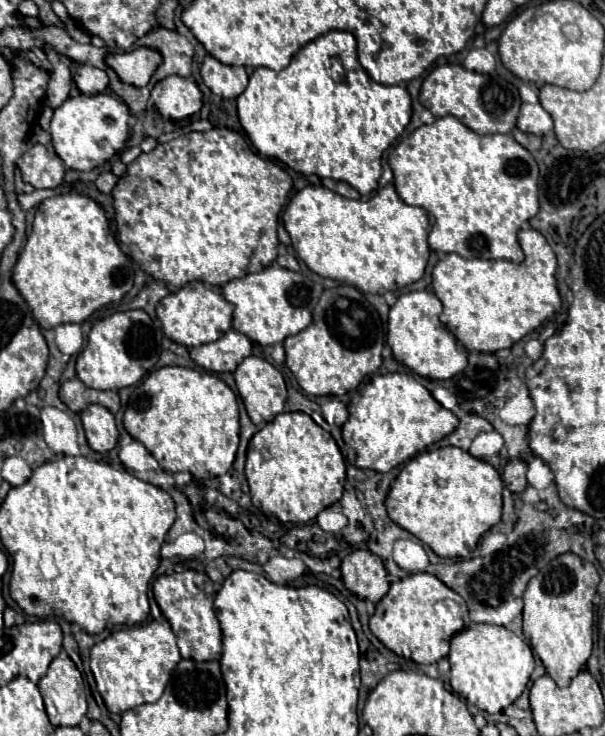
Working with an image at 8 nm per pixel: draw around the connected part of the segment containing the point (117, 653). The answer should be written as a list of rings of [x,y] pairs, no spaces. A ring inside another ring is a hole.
[[[166,619],[152,621],[148,625],[120,629],[96,643],[90,651],[90,669],[93,673],[96,690],[103,698],[110,713],[124,713],[142,703],[156,703],[166,683],[180,663],[180,651],[176,637]]]

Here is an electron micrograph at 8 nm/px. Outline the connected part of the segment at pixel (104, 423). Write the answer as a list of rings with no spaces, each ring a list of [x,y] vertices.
[[[90,405],[82,413],[82,425],[88,445],[98,453],[108,453],[118,445],[120,433],[116,429],[114,415],[102,405]]]

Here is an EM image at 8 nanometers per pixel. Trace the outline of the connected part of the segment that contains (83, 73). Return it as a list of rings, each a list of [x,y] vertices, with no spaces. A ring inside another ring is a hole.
[[[80,65],[78,71],[74,73],[74,83],[86,95],[104,93],[108,89],[108,75],[106,71],[96,69],[92,65]]]

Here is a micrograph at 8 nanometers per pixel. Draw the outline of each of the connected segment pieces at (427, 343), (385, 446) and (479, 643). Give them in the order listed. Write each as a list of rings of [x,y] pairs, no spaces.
[[[410,291],[398,297],[390,307],[388,345],[398,363],[410,367],[416,375],[426,379],[450,379],[468,365],[468,351],[440,321],[442,303],[432,291]]]
[[[386,373],[372,375],[348,403],[350,417],[342,427],[346,443],[346,457],[360,469],[386,473],[428,445],[440,441],[458,425],[458,417],[444,409],[432,393],[420,385],[412,375]]]
[[[470,625],[456,633],[450,641],[450,685],[468,703],[494,715],[512,705],[526,689],[534,671],[534,655],[530,645],[498,625]]]

